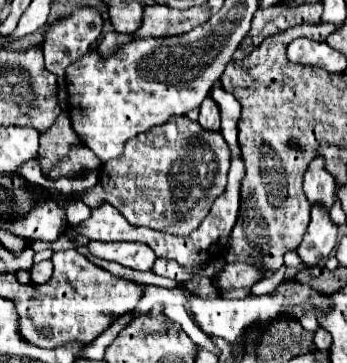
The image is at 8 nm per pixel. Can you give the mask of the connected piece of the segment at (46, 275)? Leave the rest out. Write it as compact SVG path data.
M43 260L39 264L35 264L31 268L31 278L33 278L33 284L41 284L41 282L47 282L53 274L53 262L51 260Z

